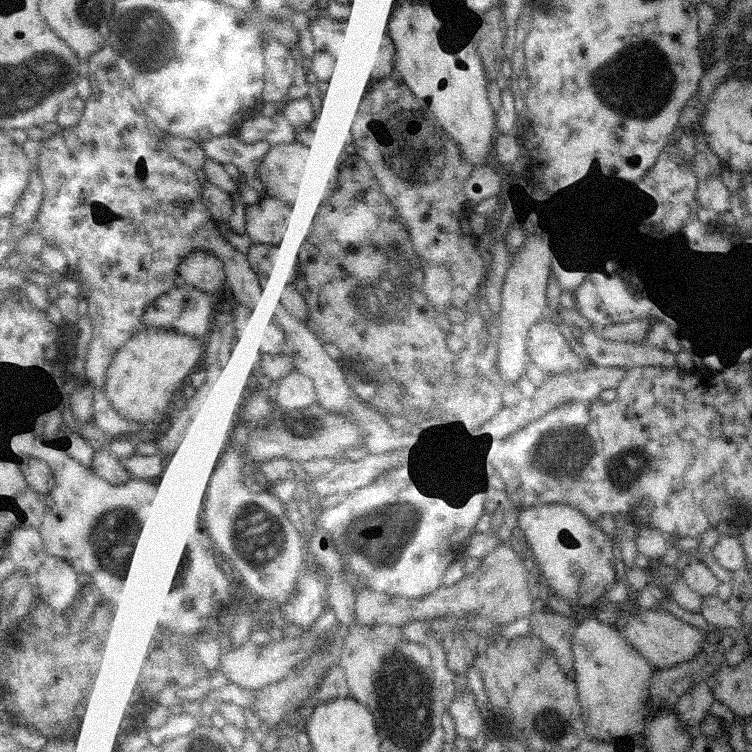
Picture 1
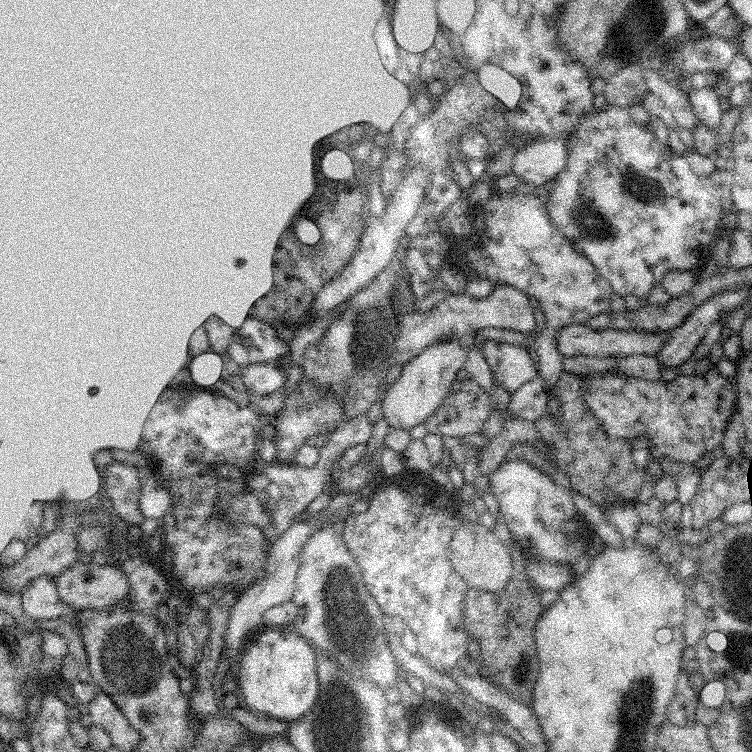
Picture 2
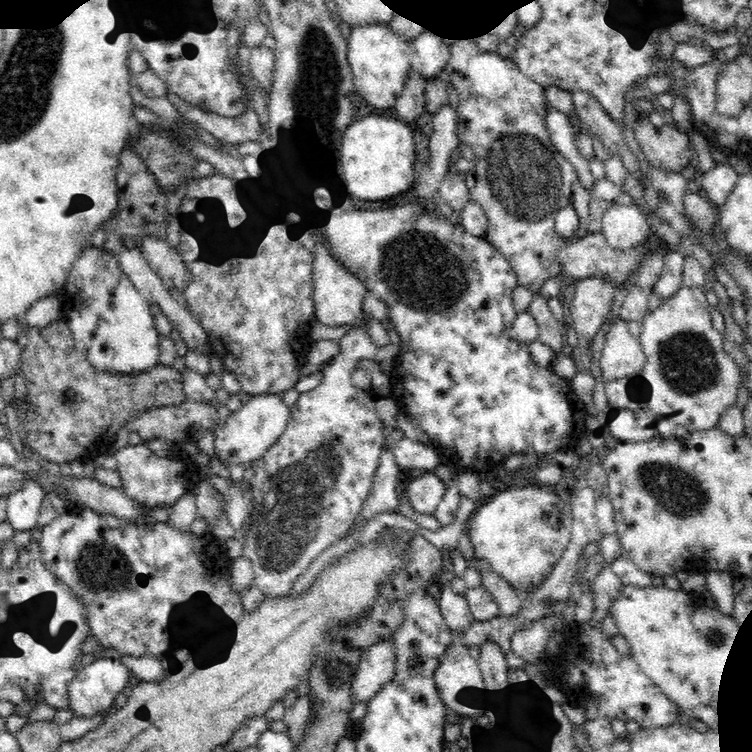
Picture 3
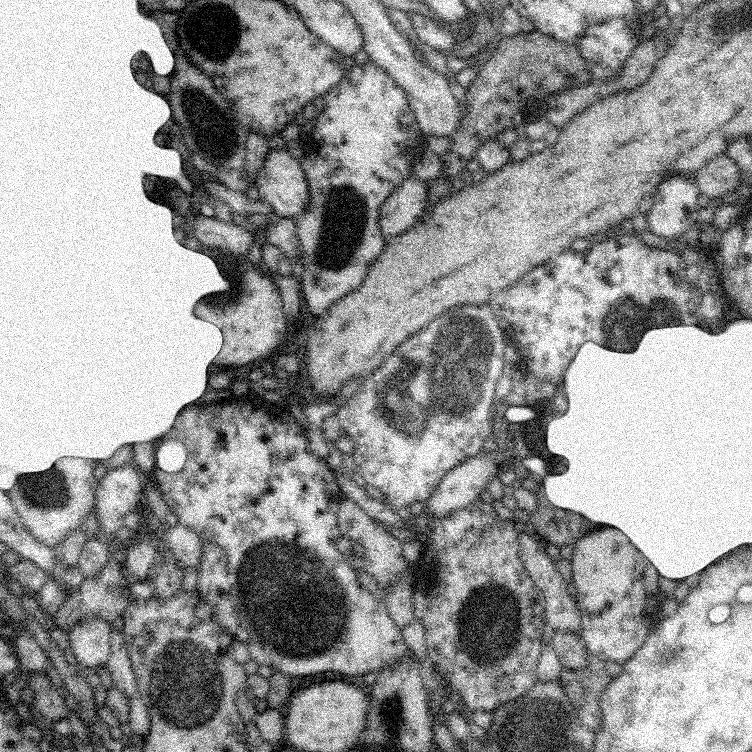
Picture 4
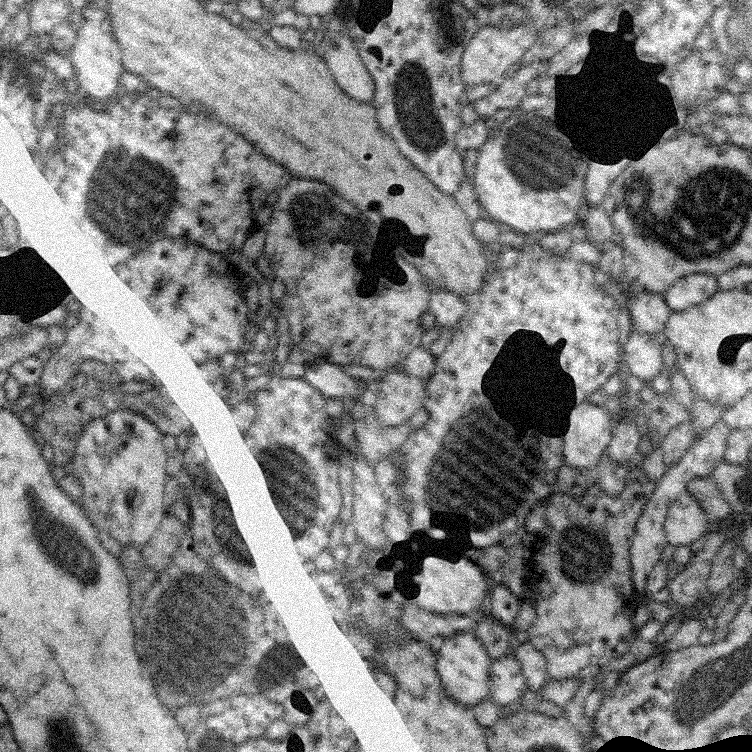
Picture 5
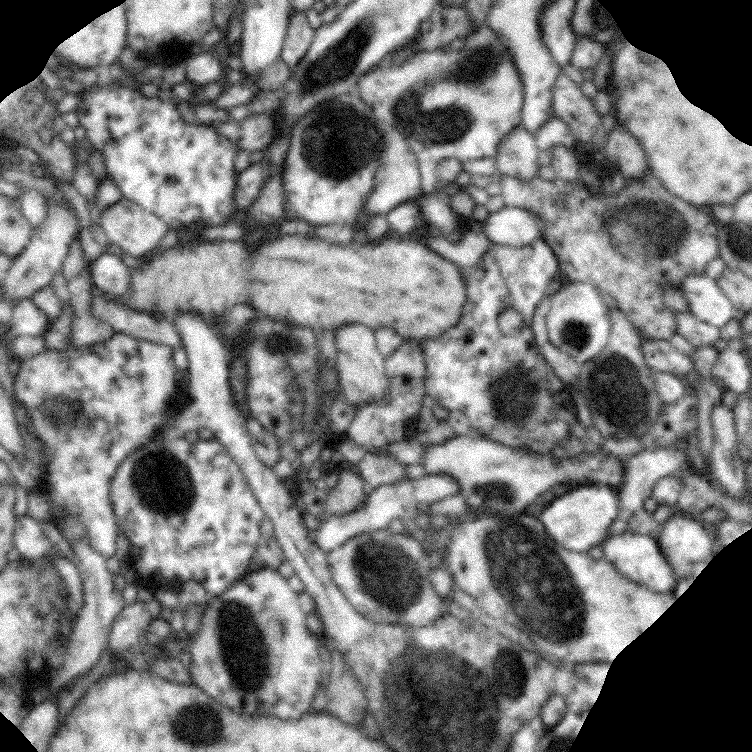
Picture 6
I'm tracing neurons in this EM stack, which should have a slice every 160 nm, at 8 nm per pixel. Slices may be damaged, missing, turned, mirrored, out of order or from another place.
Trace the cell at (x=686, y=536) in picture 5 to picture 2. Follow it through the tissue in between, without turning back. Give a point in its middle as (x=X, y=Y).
(x=40, y=600)

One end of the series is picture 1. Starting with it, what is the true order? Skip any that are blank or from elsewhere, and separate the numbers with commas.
1, 2, 3, 4, 5, 6

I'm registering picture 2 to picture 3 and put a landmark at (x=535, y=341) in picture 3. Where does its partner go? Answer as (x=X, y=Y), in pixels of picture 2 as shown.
(x=127, y=497)

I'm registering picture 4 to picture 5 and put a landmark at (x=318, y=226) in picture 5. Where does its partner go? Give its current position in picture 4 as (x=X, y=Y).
(x=450, y=352)

